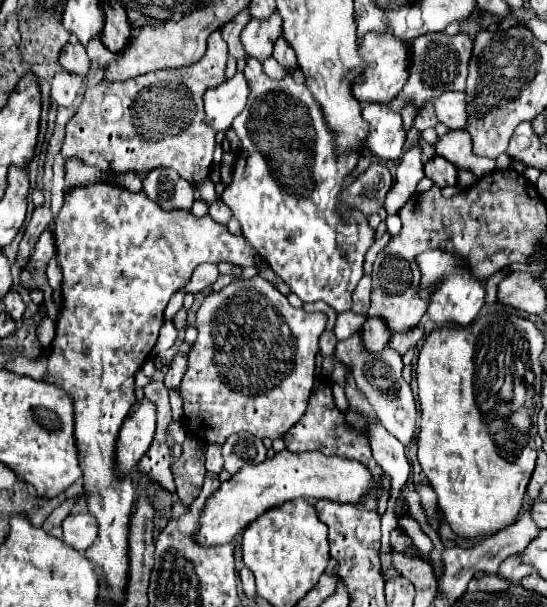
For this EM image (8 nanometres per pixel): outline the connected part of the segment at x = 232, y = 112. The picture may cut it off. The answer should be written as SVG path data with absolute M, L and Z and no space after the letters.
M240 71L226 83L206 91L206 123L210 123L214 131L228 131L232 121L246 107L248 95L250 85L246 83L246 77Z

